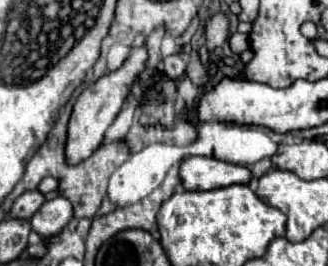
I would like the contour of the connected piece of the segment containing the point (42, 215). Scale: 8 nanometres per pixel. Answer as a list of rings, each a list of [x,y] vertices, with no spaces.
[[[57,196],[57,198],[45,202],[29,222],[31,222],[31,228],[41,238],[49,238],[49,236],[55,236],[57,232],[61,232],[71,218],[73,218],[71,202],[65,200],[63,196]]]

